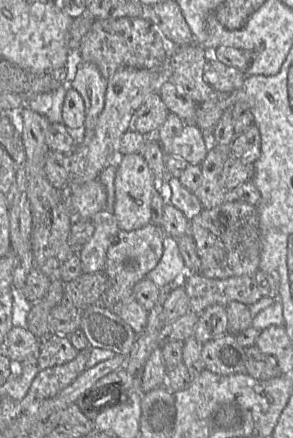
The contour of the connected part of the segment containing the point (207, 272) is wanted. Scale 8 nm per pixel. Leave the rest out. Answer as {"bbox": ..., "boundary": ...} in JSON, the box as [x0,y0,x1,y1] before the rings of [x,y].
{"bbox":[191,201,261,279],"boundary":[[[225,201],[214,208],[203,209],[191,220],[191,235],[201,262],[199,274],[203,277],[226,279],[254,276],[259,270],[261,243],[259,215],[255,205],[243,201]]]}

